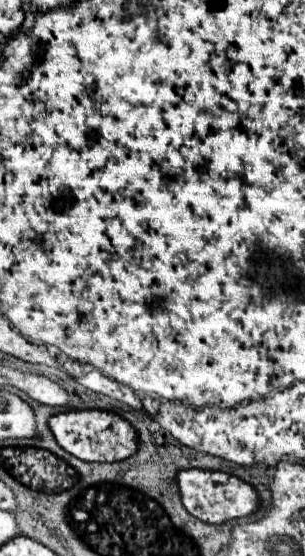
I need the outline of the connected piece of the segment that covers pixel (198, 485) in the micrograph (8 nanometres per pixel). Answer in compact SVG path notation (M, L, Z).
M179 470L177 472L177 484L181 492L181 500L185 510L199 518L201 522L209 524L221 524L233 518L249 516L257 510L259 498L253 486L239 480L237 476L225 474L225 472L213 472L213 470Z

